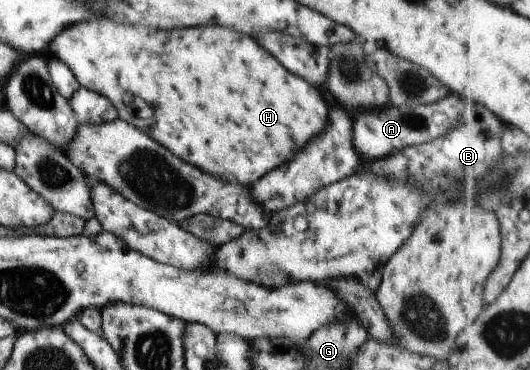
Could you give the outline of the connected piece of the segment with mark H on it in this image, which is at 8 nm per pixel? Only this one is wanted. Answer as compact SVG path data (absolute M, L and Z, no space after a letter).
M105 17L92 19L92 21L80 21L80 23L74 23L74 25L66 27L62 33L58 33L52 39L52 43L48 45L46 56L65 63L80 86L98 92L100 95L105 95L116 107L121 120L135 125L140 131L150 135L154 141L158 141L160 145L170 149L174 155L178 155L182 161L186 159L186 163L196 165L200 171L206 171L208 175L214 175L214 177L222 179L223 182L238 183L238 185L251 188L260 177L264 177L264 173L268 173L270 169L274 169L274 167L282 165L286 159L290 159L294 155L294 149L304 147L306 141L310 137L318 135L318 131L322 131L322 127L326 125L328 107L326 107L326 101L320 97L320 91L316 87L312 87L310 83L306 83L302 77L292 75L288 69L284 69L270 53L266 53L248 35L242 35L242 33L236 33L228 27L218 27L218 25L214 25L214 27L192 27L192 29L174 29L174 31L160 31L160 29L152 29L152 27L140 27L140 29L144 31L144 35L136 35L136 27L132 27L132 25L114 23L114 21Z

